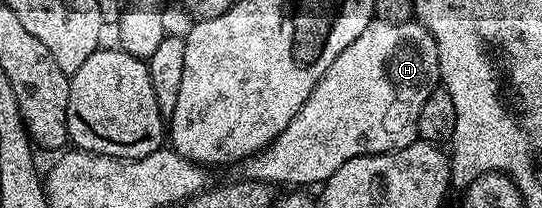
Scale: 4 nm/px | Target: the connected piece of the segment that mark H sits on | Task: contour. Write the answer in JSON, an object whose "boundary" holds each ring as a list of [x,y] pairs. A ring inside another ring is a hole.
{"boundary":[[[372,20],[365,32],[361,32],[361,36],[357,36],[357,40],[353,40],[353,44],[349,44],[349,48],[345,48],[329,68],[325,68],[321,80],[313,92],[309,92],[309,100],[305,100],[301,112],[289,120],[289,128],[277,135],[263,151],[242,163],[242,177],[268,184],[280,182],[287,186],[283,188],[311,188],[307,186],[314,182],[326,183],[341,164],[363,154],[391,154],[405,148],[419,138],[417,116],[421,114],[421,104],[425,104],[439,81],[435,41],[419,21],[389,24]]]}

